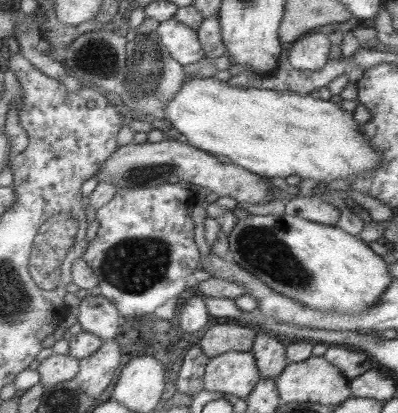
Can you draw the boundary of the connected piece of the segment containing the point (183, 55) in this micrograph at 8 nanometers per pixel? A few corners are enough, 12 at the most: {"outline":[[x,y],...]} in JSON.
{"outline":[[175,17],[156,32],[182,65],[205,58],[198,32]]}

